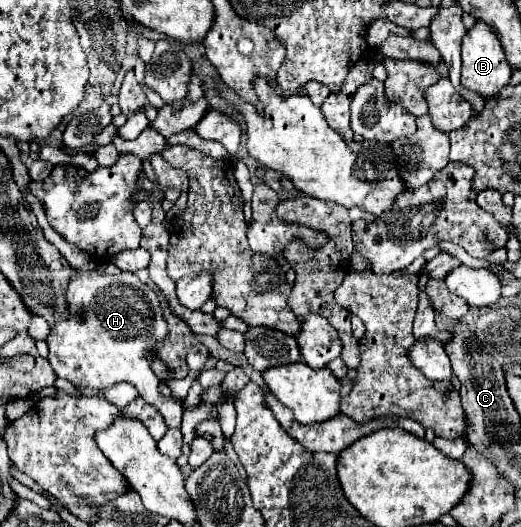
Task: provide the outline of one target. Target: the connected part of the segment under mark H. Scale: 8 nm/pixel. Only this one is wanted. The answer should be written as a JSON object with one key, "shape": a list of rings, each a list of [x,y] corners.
{"shape":[[[77,271],[67,287],[67,303],[69,315],[55,323],[47,339],[47,359],[55,375],[89,389],[107,389],[127,381],[147,403],[159,409],[169,427],[179,429],[183,409],[177,401],[159,393],[159,379],[145,357],[149,351],[157,351],[167,335],[167,321],[163,319],[157,293],[133,273],[99,275],[97,271]]]}

